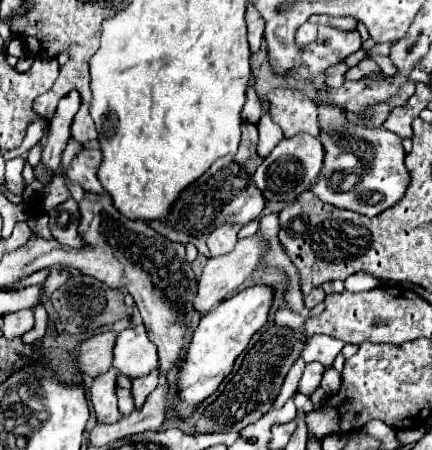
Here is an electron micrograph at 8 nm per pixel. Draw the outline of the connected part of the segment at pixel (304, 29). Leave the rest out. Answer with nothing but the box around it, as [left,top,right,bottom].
[295,23,317,47]

